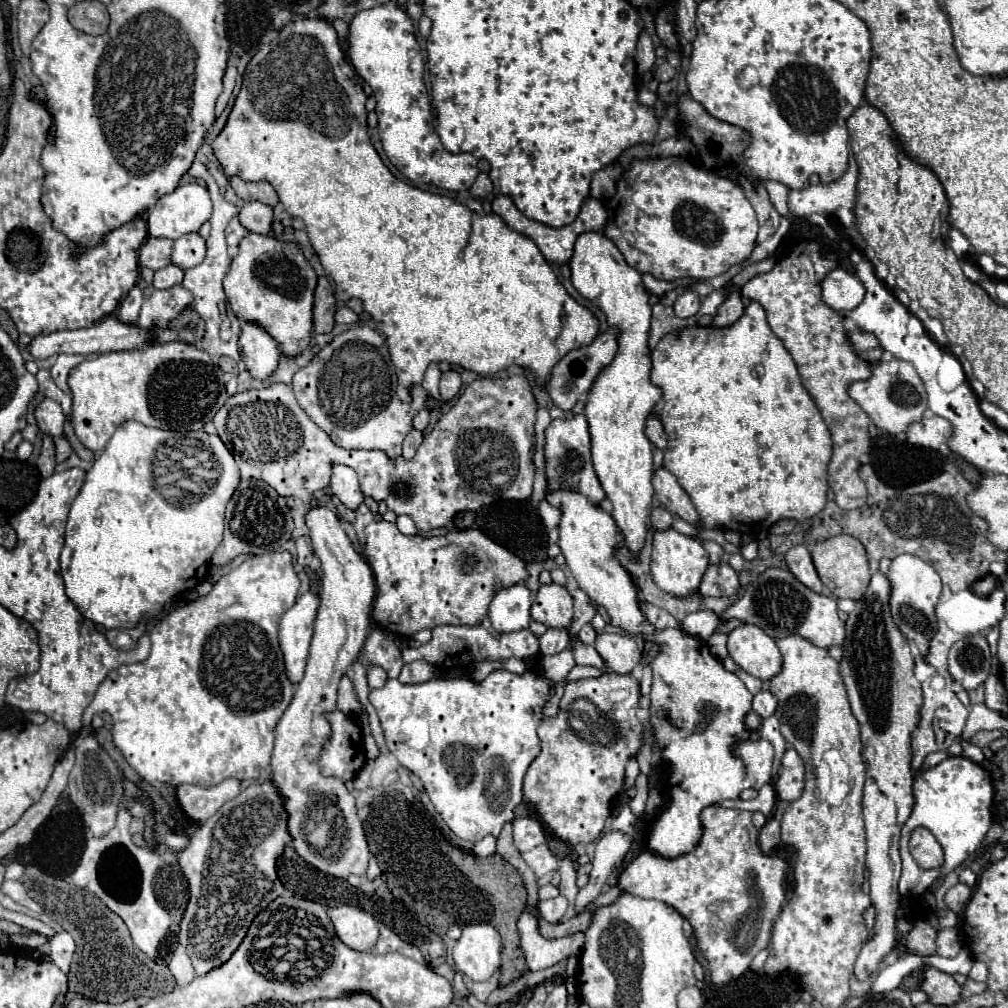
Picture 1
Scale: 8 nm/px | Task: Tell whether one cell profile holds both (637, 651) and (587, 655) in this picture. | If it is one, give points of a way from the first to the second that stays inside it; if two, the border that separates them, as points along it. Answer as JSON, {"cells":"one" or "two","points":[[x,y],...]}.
{"cells":"two","points":[[594,646],[595,649],[597,649],[597,651],[599,652],[599,655],[603,657],[603,659],[605,660],[607,667],[610,669],[610,672]]}

